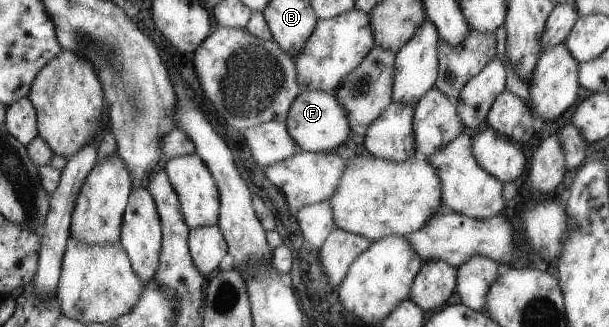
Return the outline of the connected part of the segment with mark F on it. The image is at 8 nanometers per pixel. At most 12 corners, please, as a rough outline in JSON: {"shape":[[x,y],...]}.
{"shape":[[300,91],[284,124],[302,151],[328,153],[348,138],[333,92]]}

